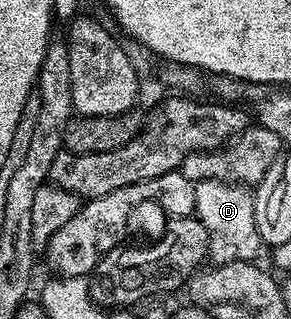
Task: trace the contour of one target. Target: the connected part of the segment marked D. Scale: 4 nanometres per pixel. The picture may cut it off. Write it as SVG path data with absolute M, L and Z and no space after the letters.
M216 179L199 181L195 184L194 190L194 216L200 223L204 223L204 231L208 231L209 260L214 265L227 265L233 261L253 262L257 258L254 256L264 249L254 218L253 192L247 186Z

